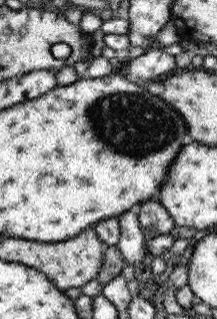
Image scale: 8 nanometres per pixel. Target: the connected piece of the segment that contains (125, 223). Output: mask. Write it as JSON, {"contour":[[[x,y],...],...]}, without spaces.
{"contour":[[[134,204],[133,208],[116,216],[119,226],[119,239],[115,247],[119,250],[124,262],[128,262],[135,269],[141,267],[140,264],[144,260],[144,252],[147,249],[137,221],[138,207],[138,204]]]}

